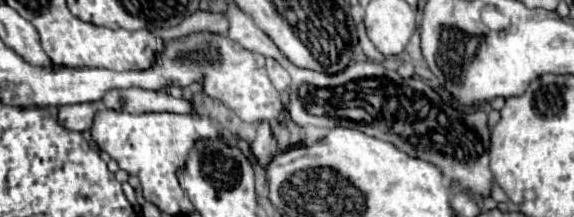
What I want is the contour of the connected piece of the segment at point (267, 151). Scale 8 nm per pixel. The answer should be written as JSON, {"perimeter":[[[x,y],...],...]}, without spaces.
{"perimeter":[[[268,123],[258,125],[258,133],[256,133],[256,139],[252,141],[250,149],[252,149],[254,157],[258,159],[258,165],[266,171],[268,163],[274,159],[274,153],[276,153],[276,141],[272,137]]]}

